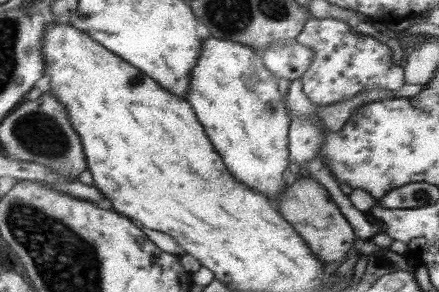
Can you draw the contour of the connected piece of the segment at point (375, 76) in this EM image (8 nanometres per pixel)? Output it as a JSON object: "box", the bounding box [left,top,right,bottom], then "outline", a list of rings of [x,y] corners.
{"box":[296,17,405,105],"outline":[[[310,17],[306,20],[303,30],[297,35],[296,41],[306,47],[311,47],[313,53],[312,63],[301,77],[302,93],[308,97],[308,100],[314,105],[330,105],[344,100],[352,99],[371,89],[389,89],[398,90],[405,83],[405,75],[402,66],[393,66],[392,49],[373,36],[368,34],[357,34],[347,22],[335,18],[318,19]]]}

